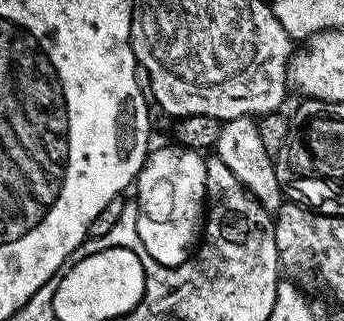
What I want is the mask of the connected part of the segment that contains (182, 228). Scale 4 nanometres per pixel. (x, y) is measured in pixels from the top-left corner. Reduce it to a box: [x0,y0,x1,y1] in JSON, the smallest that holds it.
[135,146,207,267]

